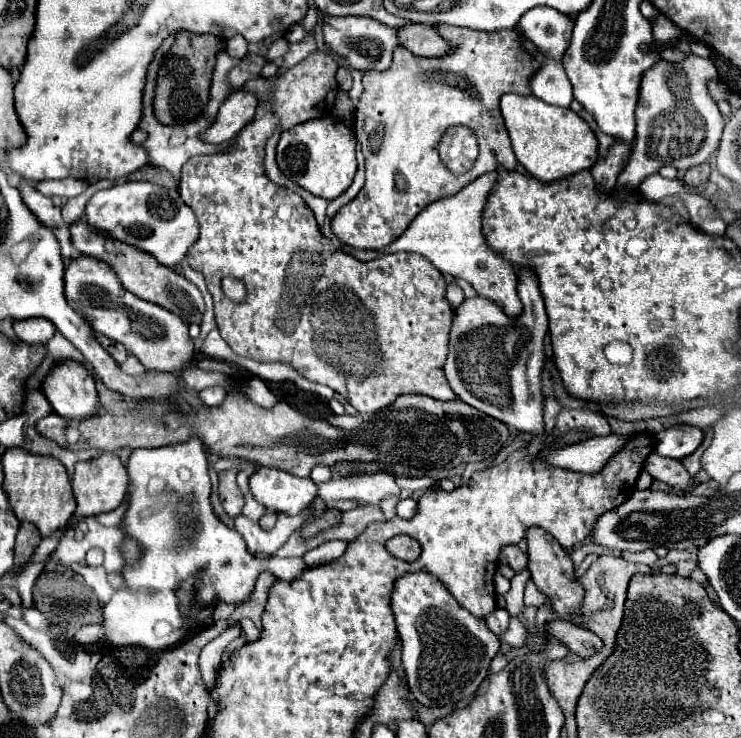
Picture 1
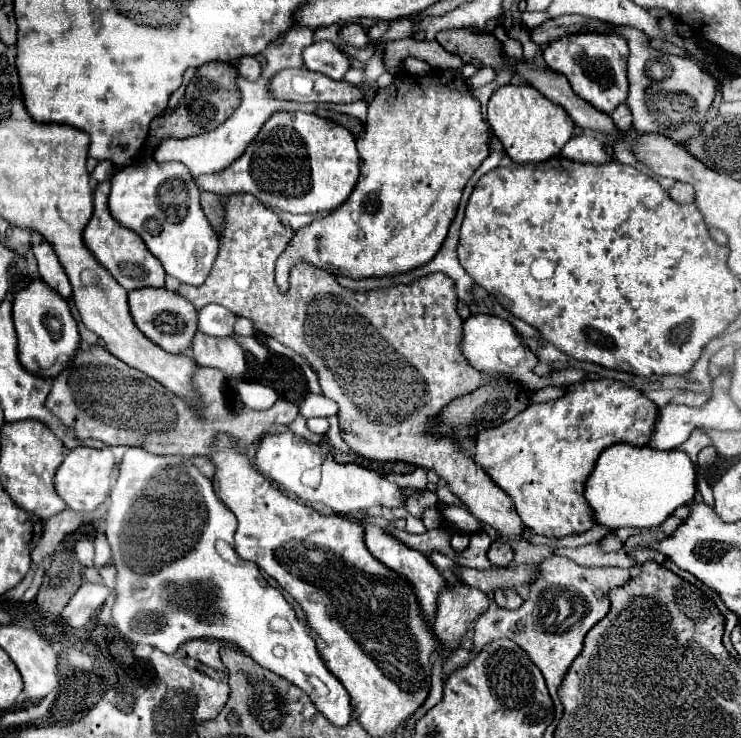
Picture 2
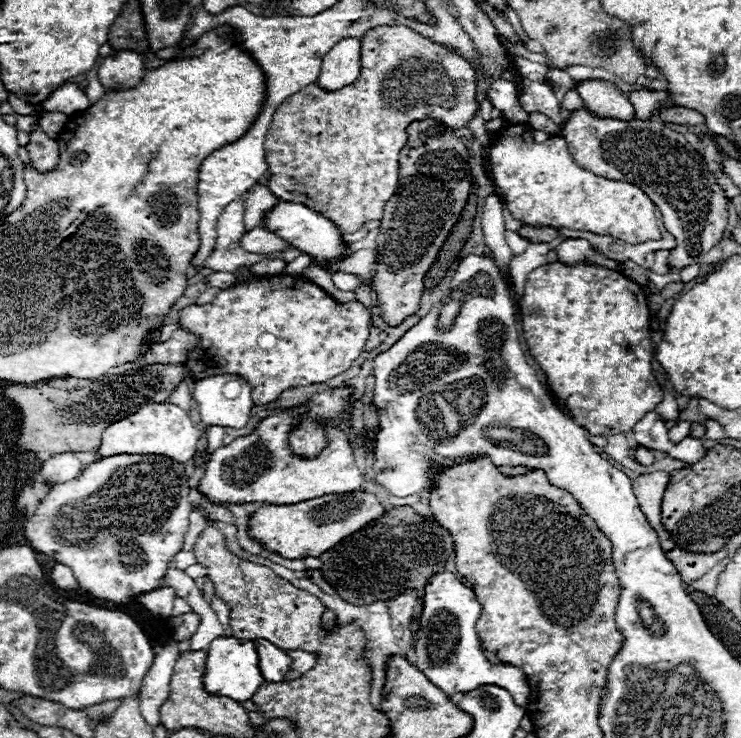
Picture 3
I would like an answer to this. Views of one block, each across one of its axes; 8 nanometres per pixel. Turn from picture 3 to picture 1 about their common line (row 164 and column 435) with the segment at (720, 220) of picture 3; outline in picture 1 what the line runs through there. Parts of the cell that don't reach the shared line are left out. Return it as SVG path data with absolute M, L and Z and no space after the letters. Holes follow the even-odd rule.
M426 572L406 574L394 584L392 608L402 640L402 666L414 700L426 708L456 708L470 700L486 678L490 662L500 648L498 636L486 628L484 618L466 612L452 594Z

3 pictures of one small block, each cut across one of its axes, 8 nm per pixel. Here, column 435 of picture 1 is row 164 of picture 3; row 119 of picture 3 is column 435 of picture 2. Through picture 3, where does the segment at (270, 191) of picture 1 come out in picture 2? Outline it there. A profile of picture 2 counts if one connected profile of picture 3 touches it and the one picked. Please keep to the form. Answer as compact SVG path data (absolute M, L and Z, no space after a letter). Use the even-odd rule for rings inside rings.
M236 194L224 198L226 208L226 232L220 238L220 252L210 272L210 278L202 286L180 286L180 294L188 298L198 310L210 302L224 304L236 316L254 320L254 326L276 338L280 344L300 354L308 366L316 372L322 396L338 404L338 420L342 440L350 450L358 452L368 460L378 462L408 462L424 470L434 470L460 498L460 502L484 524L492 526L498 534L520 540L524 524L514 510L512 498L496 486L488 474L474 462L472 454L460 450L454 438L442 438L432 434L438 414L458 396L476 390L484 378L482 372L474 370L462 358L462 320L456 312L456 288L454 280L446 274L430 274L408 286L392 286L388 290L372 292L350 292L342 288L336 278L308 264L298 264L290 276L290 290L282 294L274 282L276 258L284 252L292 230L286 228L274 210L260 204L250 194Z

